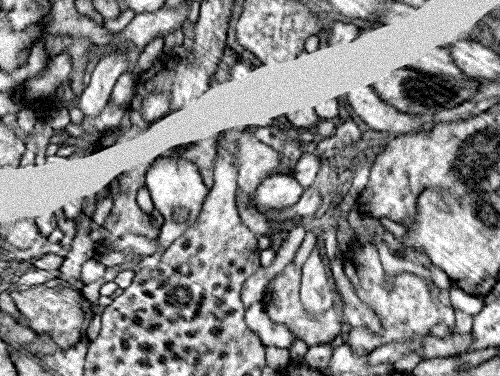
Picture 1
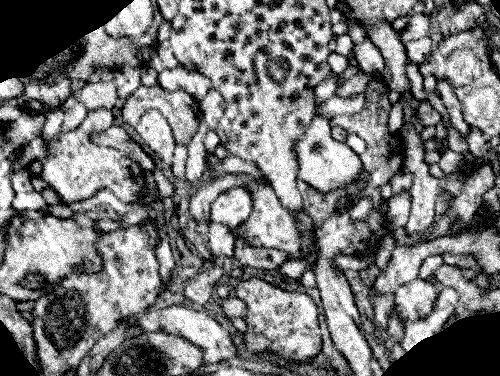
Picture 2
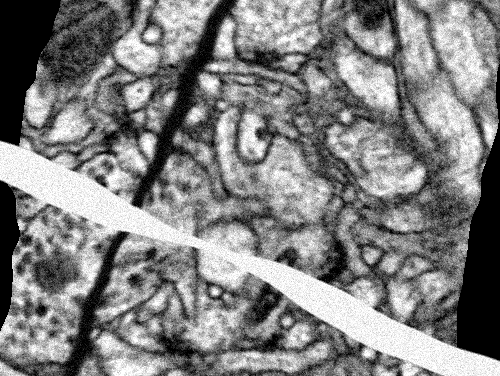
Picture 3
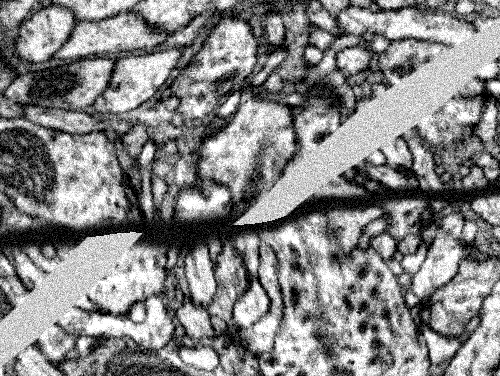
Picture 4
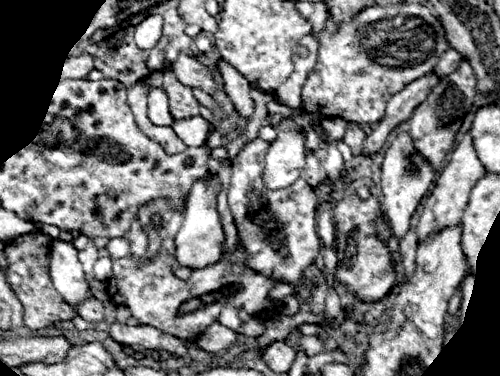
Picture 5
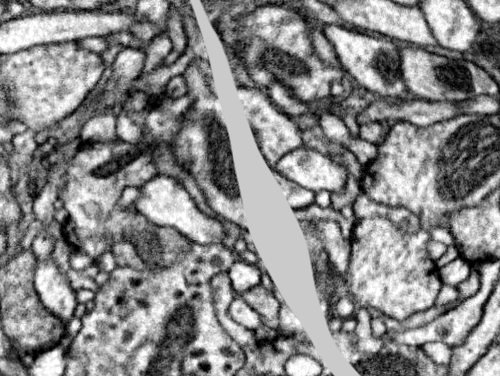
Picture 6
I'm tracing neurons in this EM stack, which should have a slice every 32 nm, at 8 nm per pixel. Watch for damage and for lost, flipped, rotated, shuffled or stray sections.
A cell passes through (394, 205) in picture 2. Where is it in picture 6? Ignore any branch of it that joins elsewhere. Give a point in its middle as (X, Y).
(101, 129)

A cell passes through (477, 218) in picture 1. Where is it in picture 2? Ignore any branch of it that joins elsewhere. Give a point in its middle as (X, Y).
(40, 250)

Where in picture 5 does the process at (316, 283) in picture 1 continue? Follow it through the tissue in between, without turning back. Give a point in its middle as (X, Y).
(189, 69)

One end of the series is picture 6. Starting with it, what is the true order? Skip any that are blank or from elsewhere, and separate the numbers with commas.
6, 5, 4, 3, 2, 1

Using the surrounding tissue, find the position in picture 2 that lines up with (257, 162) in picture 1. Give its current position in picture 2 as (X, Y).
(268, 225)

